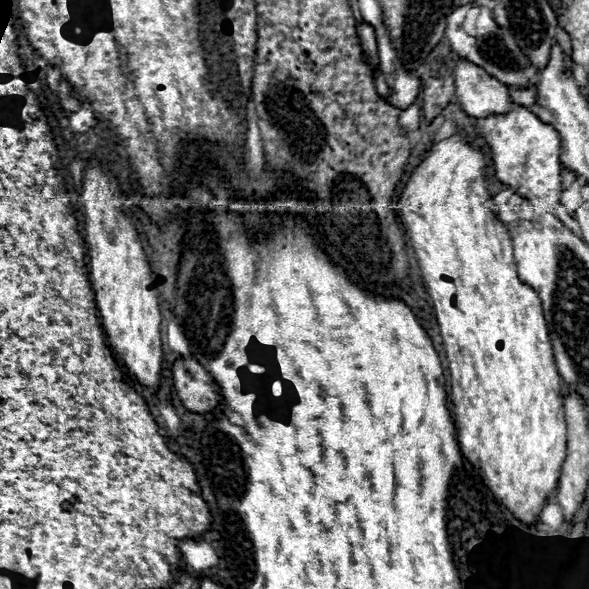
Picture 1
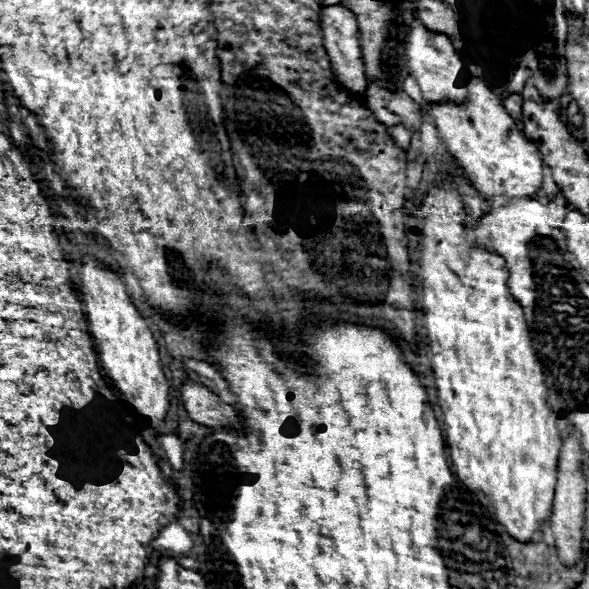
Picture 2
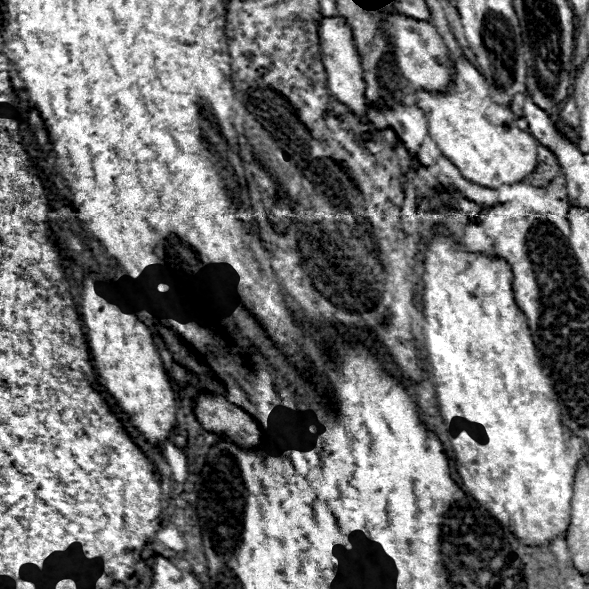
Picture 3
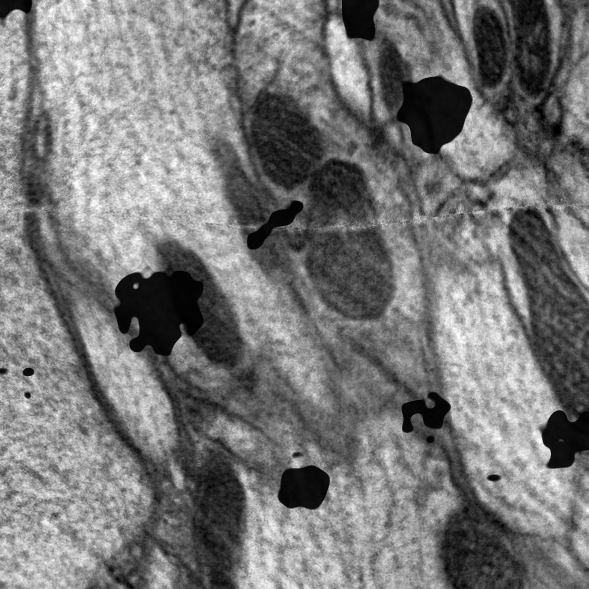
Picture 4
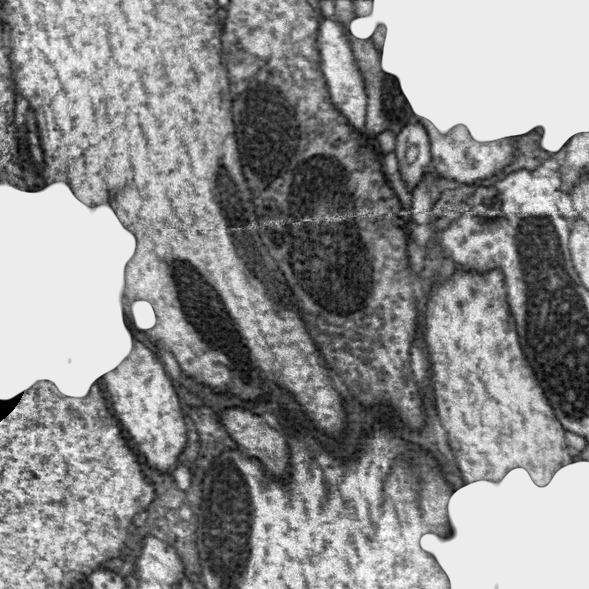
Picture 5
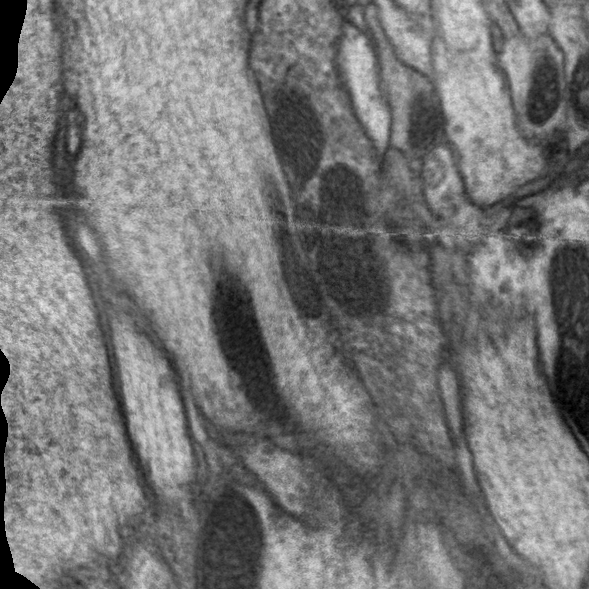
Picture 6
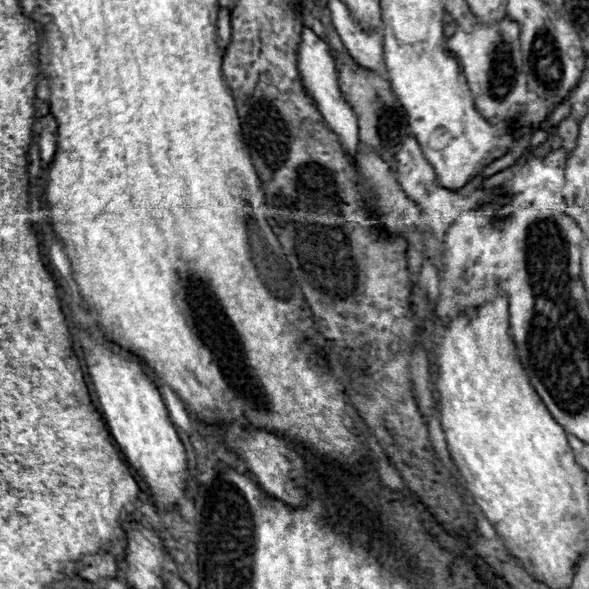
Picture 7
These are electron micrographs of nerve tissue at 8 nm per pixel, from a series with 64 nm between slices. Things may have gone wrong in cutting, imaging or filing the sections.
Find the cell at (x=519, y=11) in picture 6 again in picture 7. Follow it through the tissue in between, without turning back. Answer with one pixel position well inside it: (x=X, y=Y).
(x=489, y=0)

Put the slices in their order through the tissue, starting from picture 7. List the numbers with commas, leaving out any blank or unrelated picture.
7, 6, 5, 4, 3, 2, 1

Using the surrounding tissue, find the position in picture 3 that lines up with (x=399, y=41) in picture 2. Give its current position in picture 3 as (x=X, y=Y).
(x=394, y=46)

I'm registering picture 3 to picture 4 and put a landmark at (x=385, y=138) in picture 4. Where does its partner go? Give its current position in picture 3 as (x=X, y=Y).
(x=378, y=140)

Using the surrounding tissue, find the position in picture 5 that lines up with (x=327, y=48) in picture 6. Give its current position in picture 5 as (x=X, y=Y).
(x=301, y=43)

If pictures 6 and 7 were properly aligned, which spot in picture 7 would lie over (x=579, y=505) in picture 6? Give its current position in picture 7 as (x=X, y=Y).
(x=560, y=483)

